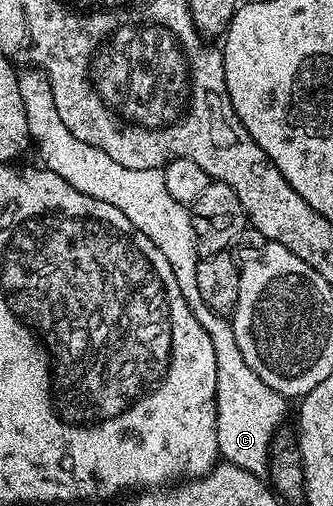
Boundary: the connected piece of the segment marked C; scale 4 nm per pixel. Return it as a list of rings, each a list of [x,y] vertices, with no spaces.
[[[22,69],[18,71],[20,97],[24,101],[24,117],[28,117],[28,133],[33,140],[33,150],[38,150],[41,166],[47,167],[56,177],[64,177],[72,189],[96,197],[96,201],[108,201],[116,205],[160,253],[172,265],[180,293],[190,306],[190,312],[200,321],[204,333],[210,338],[210,348],[216,349],[216,429],[218,430],[218,454],[248,473],[262,477],[267,474],[270,465],[270,448],[279,434],[278,426],[286,415],[287,400],[276,389],[264,385],[256,373],[252,373],[248,361],[236,345],[234,324],[225,315],[212,313],[200,297],[196,287],[195,270],[190,266],[196,262],[196,256],[190,251],[190,234],[193,233],[190,220],[191,208],[185,203],[176,201],[164,185],[162,169],[128,169],[112,161],[108,153],[80,141],[68,133],[68,125],[60,121],[60,112],[56,110],[56,101],[52,97],[52,87],[45,71],[41,69]]]

